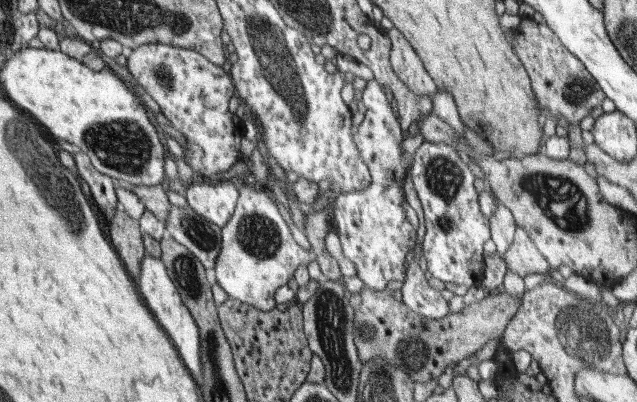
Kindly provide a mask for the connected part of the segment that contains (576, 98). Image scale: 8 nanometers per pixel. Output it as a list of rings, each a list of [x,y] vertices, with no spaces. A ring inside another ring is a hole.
[[[532,17],[522,18],[520,25],[512,28],[512,43],[520,62],[532,73],[532,84],[542,115],[549,111],[558,122],[564,116],[568,124],[576,125],[590,115],[594,107],[602,104],[605,92],[595,77],[546,23],[538,23]]]

